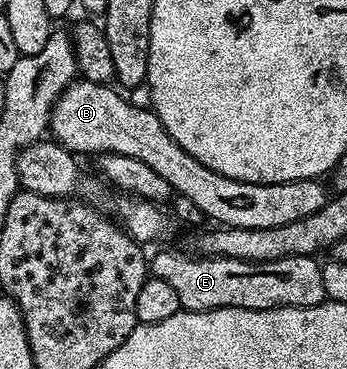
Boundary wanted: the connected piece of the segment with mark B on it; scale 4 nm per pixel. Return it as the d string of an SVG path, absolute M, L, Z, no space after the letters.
M81 78L75 79L73 84L69 84L63 90L62 97L54 103L54 108L50 112L49 135L57 140L62 147L75 154L111 152L112 154L124 154L128 158L136 158L140 162L145 162L147 166L152 166L152 170L156 170L156 174L160 174L160 178L164 178L164 182L168 182L168 186L177 195L187 197L204 212L207 221L213 222L215 220L213 223L218 226L227 228L288 226L288 222L308 218L326 205L328 188L321 179L253 184L252 182L240 182L236 178L224 178L224 174L216 174L216 170L208 170L208 166L204 166L204 162L196 162L196 158L192 158L192 154L188 154L188 150L184 150L174 141L172 134L168 134L168 130L164 130L160 118L154 111L149 107L137 108L136 105L129 104L121 94L123 95L117 87L110 84L97 84Z

